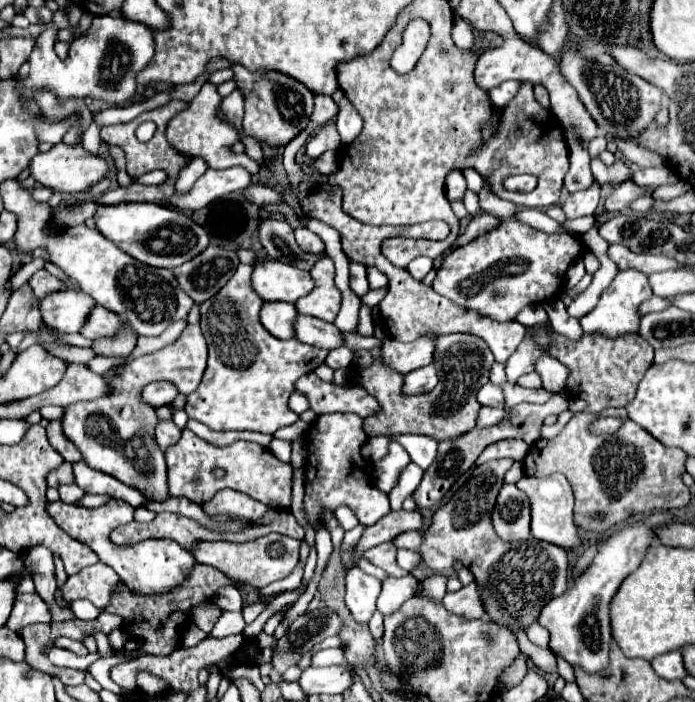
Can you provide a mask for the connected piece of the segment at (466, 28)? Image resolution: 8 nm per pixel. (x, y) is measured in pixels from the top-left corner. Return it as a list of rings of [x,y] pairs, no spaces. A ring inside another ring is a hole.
[[[457,19],[453,25],[453,41],[459,45],[459,49],[471,49],[473,47],[471,25],[467,25],[463,19]]]

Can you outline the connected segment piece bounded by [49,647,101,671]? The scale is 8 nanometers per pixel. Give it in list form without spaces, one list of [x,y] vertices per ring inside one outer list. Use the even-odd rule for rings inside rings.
[[[53,647],[53,649],[49,651],[49,661],[51,661],[53,665],[73,667],[73,669],[81,669],[81,671],[85,671],[85,669],[87,669],[93,661],[97,661],[99,657],[101,657],[99,651],[89,653],[87,657],[79,657],[79,655],[75,655],[75,653],[71,653],[71,651],[67,651],[67,649],[59,649],[59,647]]]

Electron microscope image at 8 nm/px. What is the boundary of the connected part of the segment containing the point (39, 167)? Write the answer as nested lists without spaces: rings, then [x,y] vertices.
[[[57,143],[57,145],[53,145],[53,149],[49,149],[45,153],[37,153],[33,157],[33,161],[29,163],[29,175],[37,183],[51,187],[53,191],[77,193],[77,191],[85,191],[89,185],[103,179],[107,175],[107,163],[99,155],[87,153],[83,149],[83,145],[71,147],[71,145],[65,145],[65,143]]]

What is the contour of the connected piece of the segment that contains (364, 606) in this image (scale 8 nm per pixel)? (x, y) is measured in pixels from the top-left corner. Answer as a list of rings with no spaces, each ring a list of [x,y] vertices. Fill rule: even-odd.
[[[357,565],[347,571],[345,603],[359,623],[369,623],[379,593],[381,593],[381,581],[377,577],[363,573]]]

